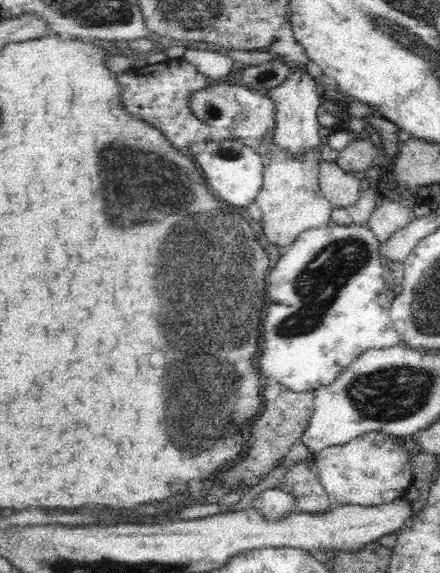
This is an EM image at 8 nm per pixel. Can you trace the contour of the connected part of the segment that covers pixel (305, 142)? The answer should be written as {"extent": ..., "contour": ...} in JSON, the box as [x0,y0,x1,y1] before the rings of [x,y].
{"extent":[266,70,325,152],"contour":[[[298,70],[296,74],[291,74],[266,94],[275,102],[276,107],[276,128],[273,130],[274,136],[271,145],[278,146],[282,152],[285,150],[311,151],[322,147],[325,143],[319,136],[321,127],[317,119],[317,110],[321,106],[322,97],[314,79],[310,79],[310,77],[307,70]]]}

